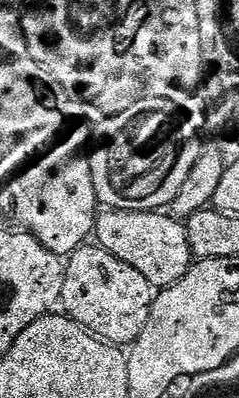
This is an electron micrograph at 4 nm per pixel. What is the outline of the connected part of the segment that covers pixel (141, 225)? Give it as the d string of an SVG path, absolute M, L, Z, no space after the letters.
M106 209L98 213L95 227L96 245L111 252L115 260L131 264L131 268L135 268L135 272L139 272L139 276L144 276L158 291L179 284L187 276L189 269L195 265L193 249L185 231L186 223L166 214Z

